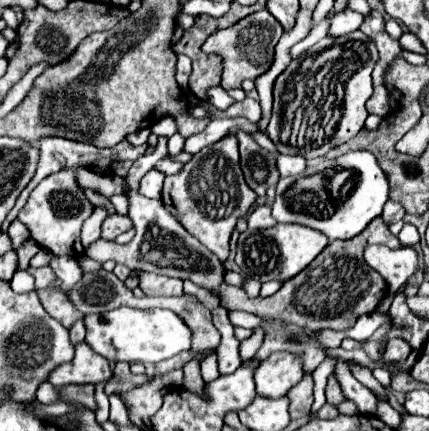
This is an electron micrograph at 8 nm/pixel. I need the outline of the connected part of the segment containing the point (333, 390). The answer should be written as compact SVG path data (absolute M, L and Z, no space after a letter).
M330 376L330 380L328 380L328 386L326 386L326 400L328 400L332 406L336 406L336 404L340 404L340 402L344 400L344 394L340 392L340 386L336 384L336 378L334 378L334 376Z

